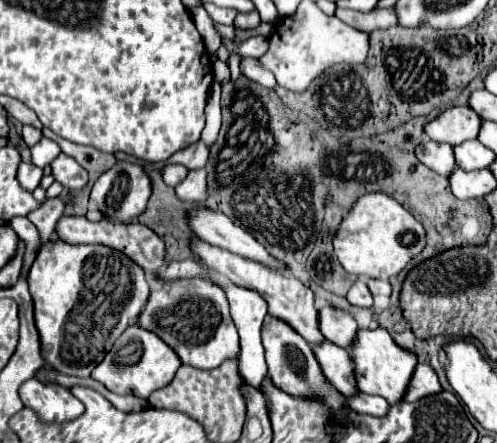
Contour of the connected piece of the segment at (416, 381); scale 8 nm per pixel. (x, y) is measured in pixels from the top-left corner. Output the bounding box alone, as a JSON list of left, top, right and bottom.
[404,365,440,401]

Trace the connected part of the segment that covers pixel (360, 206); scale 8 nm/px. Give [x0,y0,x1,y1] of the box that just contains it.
[332,193,424,279]

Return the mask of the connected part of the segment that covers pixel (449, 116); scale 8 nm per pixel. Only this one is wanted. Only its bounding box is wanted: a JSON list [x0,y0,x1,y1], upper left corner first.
[424,107,480,145]

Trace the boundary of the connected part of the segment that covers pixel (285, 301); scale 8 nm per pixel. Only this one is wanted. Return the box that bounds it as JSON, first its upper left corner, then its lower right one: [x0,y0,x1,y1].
[190,237,324,345]

